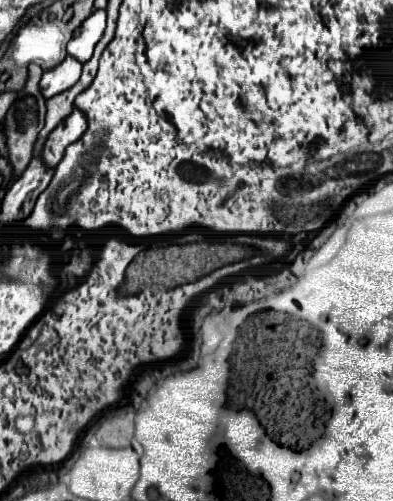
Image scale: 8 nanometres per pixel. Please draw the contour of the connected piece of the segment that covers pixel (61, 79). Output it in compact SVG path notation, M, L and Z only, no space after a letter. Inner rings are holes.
M65 58L59 66L55 66L53 70L43 72L41 80L39 80L39 88L45 100L69 90L81 76L81 64L73 62L73 58Z

